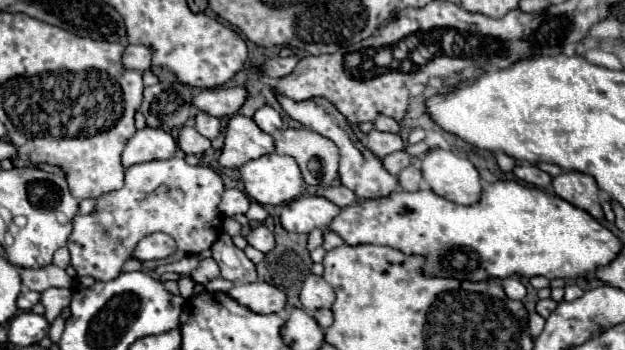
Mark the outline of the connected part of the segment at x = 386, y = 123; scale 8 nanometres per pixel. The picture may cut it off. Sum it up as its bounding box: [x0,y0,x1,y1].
[374,114,400,134]

